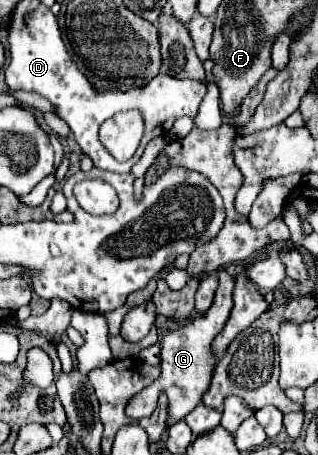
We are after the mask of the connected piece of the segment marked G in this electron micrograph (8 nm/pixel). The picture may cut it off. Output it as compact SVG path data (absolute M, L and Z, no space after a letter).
M220 271L218 277L220 277L220 285L218 285L218 293L214 297L212 307L204 315L194 317L194 319L186 321L182 327L178 327L174 331L166 331L162 335L162 349L160 349L160 357L162 357L160 371L162 371L162 375L158 377L158 381L162 383L162 389L166 391L168 401L170 401L166 427L184 419L202 401L202 395L210 387L214 365L216 365L216 355L212 351L212 341L224 329L224 325L230 317L232 289L234 289L234 277L232 275L228 275L226 271Z

